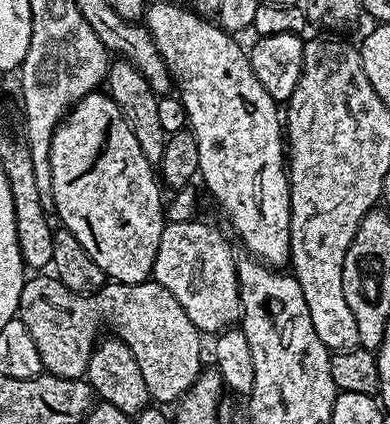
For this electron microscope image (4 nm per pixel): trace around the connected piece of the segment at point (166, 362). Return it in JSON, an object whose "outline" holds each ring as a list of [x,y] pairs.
{"outline":[[[34,274],[20,294],[17,319],[28,326],[28,334],[32,334],[36,350],[40,350],[42,367],[51,376],[83,379],[102,327],[111,328],[111,333],[132,350],[151,401],[159,405],[173,405],[181,400],[204,370],[203,333],[184,314],[184,306],[153,278],[139,284],[108,282],[94,295],[81,296],[68,290],[53,274]]]}

